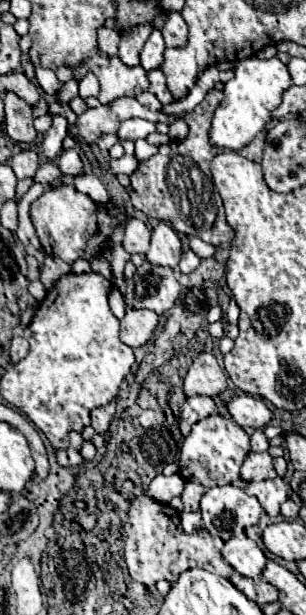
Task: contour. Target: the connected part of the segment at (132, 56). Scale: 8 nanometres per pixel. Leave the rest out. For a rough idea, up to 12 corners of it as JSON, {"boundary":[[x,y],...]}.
{"boundary":[[152,25],[120,33],[118,57],[126,65],[140,63],[140,51]]}

